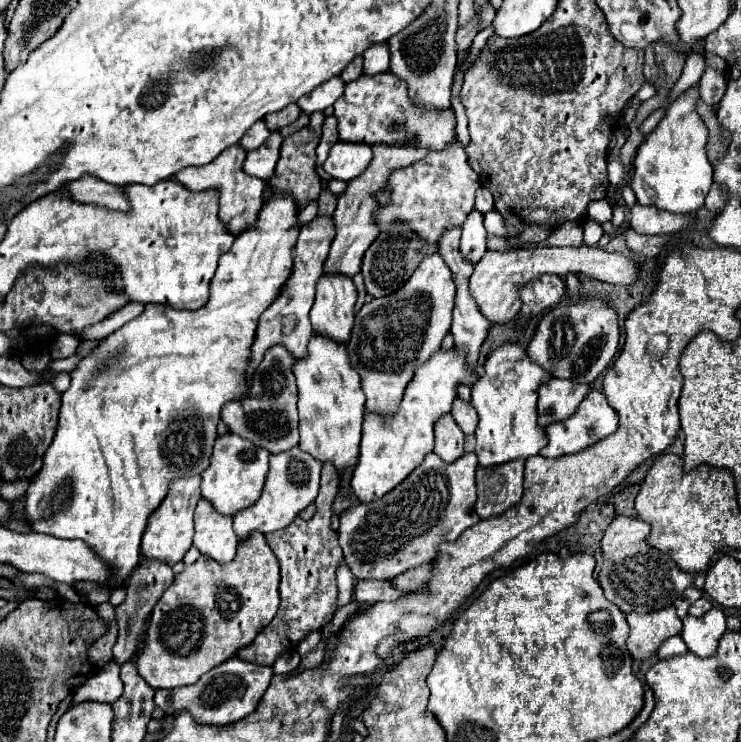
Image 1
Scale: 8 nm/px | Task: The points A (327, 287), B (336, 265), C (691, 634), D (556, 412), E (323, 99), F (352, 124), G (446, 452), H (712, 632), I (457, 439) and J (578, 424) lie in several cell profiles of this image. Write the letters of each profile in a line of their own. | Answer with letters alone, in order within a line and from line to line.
A
B
C H
D
E
F
G I
J

